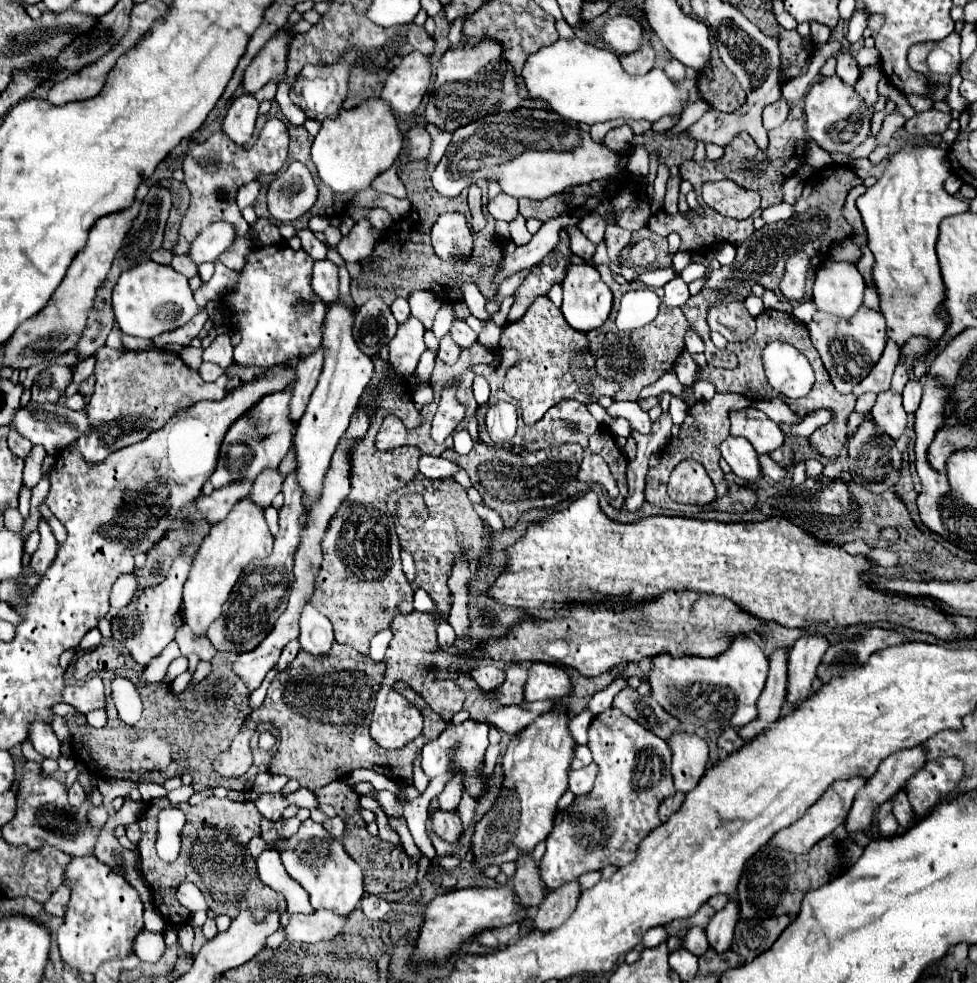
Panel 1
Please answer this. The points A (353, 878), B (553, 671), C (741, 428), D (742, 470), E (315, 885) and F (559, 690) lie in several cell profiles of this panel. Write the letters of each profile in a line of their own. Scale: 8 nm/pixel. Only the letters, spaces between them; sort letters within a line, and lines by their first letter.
A E
B F
C
D

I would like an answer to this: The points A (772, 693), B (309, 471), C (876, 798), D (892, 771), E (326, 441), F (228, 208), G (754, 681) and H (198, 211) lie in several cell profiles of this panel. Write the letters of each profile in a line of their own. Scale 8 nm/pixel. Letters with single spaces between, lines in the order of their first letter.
A
B E
C D
F H
G

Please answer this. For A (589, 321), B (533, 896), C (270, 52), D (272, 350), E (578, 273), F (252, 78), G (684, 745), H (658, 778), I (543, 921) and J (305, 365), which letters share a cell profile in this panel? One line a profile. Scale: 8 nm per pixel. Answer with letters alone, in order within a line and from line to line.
A E
B
C F
D
G
H
I
J

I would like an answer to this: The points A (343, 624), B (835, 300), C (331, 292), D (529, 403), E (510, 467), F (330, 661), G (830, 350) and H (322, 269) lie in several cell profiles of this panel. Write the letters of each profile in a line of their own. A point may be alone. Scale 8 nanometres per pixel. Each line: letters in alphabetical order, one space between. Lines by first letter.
A
B
C H
D
E
F
G

